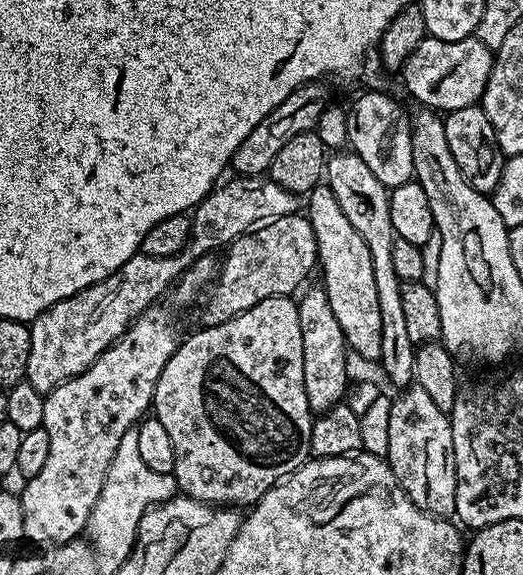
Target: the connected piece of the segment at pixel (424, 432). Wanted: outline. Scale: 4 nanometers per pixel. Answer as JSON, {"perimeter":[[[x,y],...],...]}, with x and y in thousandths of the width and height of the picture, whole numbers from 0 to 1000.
{"perimeter":[[[786,668],[767,680],[763,692],[755,690],[746,701],[746,722],[742,723],[742,786],[734,793],[738,802],[746,805],[750,821],[757,828],[757,835],[765,842],[765,849],[772,849],[772,856],[788,868],[797,880],[815,889],[816,894],[832,897],[860,897],[868,894],[872,883],[872,800],[868,798],[868,774],[864,772],[864,744],[855,715],[834,710],[834,701],[818,689],[818,682],[811,682],[811,675],[803,675],[795,668]]]}

